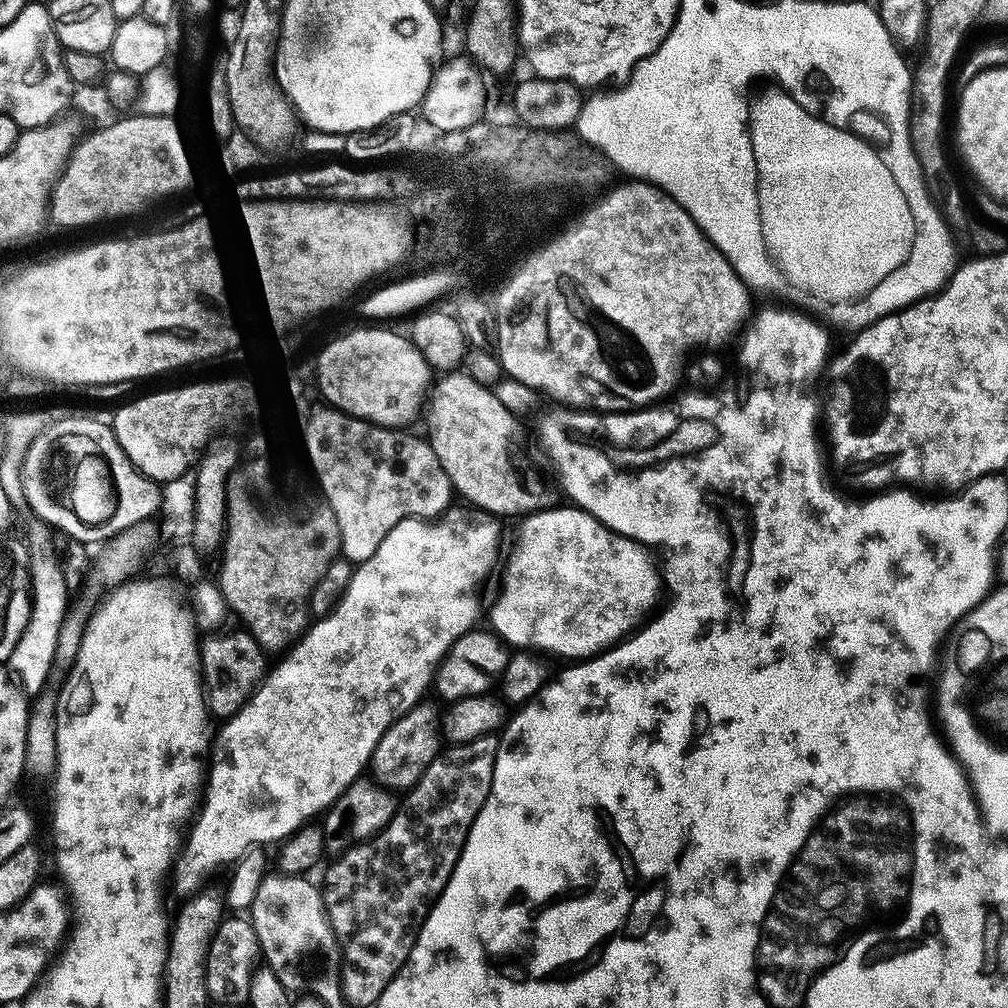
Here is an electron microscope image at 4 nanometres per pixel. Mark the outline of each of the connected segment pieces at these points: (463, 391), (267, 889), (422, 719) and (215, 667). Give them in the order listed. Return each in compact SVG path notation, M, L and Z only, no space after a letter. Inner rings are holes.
M453 370L447 374L439 377L441 380L435 381L434 387L430 392L430 408L432 404L432 433L430 433L430 439L432 441L432 448L438 453L440 459L444 461L444 468L447 469L448 475L452 477L454 488L457 493L460 492L469 500L472 504L477 504L479 511L484 514L491 514L497 518L505 518L504 516L516 516L515 518L523 518L533 512L541 511L553 503L552 496L544 489L544 484L536 476L527 476L526 473L520 472L520 468L516 465L516 460L512 455L516 452L516 443L520 440L520 424L521 421L517 416L510 412L498 400L495 391L489 385L481 384L480 381L470 378L467 371Z
M265 875L252 903L250 919L256 930L263 961L274 970L274 974L278 974L284 987L289 988L292 984L292 952L332 952L332 944L337 938L328 920L321 889L316 889L308 878L272 875Z
M428 703L416 704L402 718L396 720L374 750L370 761L370 776L380 787L396 794L411 790L424 777L430 762L441 755L442 716L439 711L436 713L434 705Z
M247 630L239 631L228 632L225 636L209 635L212 637L205 644L203 641L198 648L198 668L202 673L206 708L213 717L227 718L234 715L244 703L251 700L253 692L266 675L264 649Z

